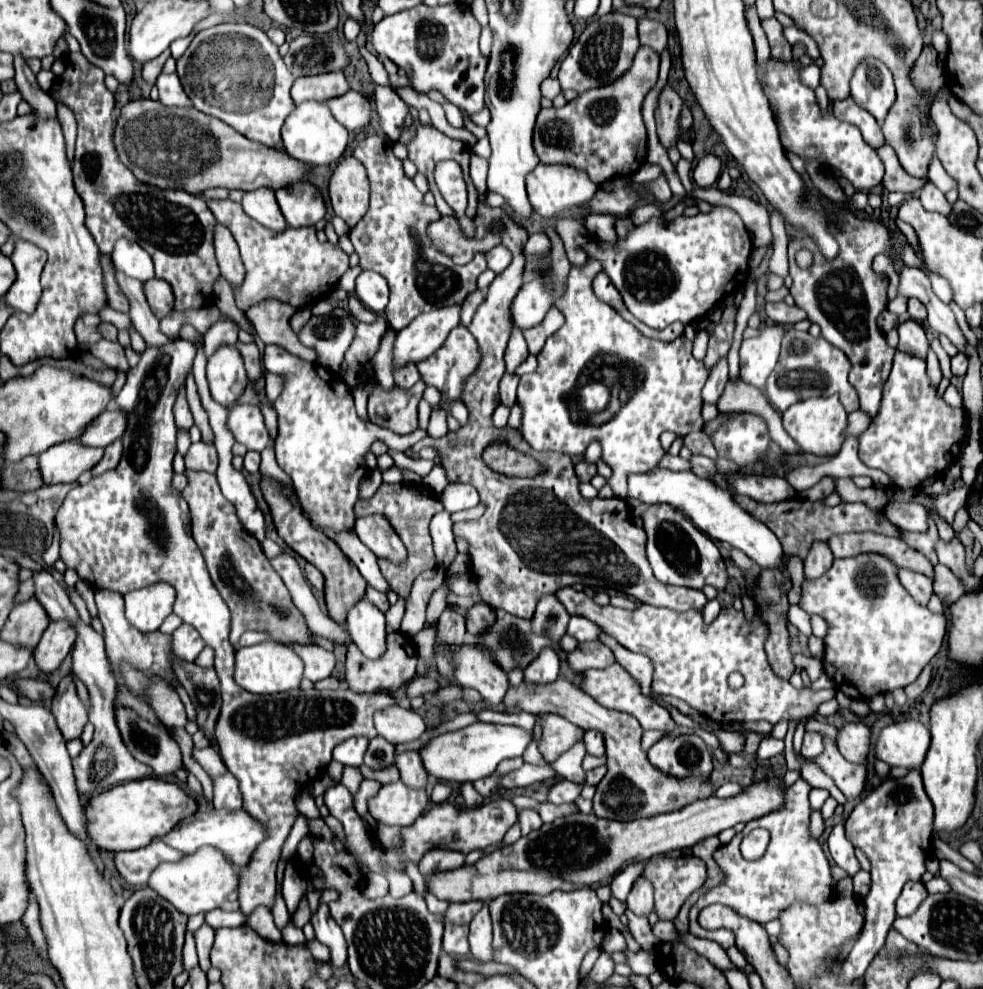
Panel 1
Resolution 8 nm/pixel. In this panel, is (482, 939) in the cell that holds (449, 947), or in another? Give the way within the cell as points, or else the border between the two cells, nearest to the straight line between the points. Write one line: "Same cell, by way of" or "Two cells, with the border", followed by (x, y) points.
Two cells, with the border (470, 957), (471, 952), (469, 949), (468, 940), (469, 925), (470, 922), (474, 919), (474, 916), (481, 910), (482, 904)

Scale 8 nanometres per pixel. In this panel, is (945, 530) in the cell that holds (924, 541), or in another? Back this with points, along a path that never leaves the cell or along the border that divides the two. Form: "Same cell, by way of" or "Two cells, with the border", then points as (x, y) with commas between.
Two cells, with the border (929, 515), (932, 515), (932, 518), (934, 518), (934, 520), (936, 521), (937, 529), (939, 532), (939, 539)

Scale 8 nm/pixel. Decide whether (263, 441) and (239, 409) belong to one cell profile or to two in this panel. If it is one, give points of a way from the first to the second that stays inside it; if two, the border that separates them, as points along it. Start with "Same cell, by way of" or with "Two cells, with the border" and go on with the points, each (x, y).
Same cell, by way of (251, 441)

